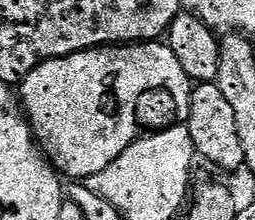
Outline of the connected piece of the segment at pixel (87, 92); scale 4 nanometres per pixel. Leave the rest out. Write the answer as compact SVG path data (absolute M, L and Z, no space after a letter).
M156 40L95 46L91 50L42 62L23 78L17 93L27 121L31 123L31 133L51 165L60 175L68 174L68 179L86 180L109 168L125 148L135 143L141 131L158 132L186 123L191 111L192 89L191 78L185 76L185 68L181 68L171 47L166 41Z

